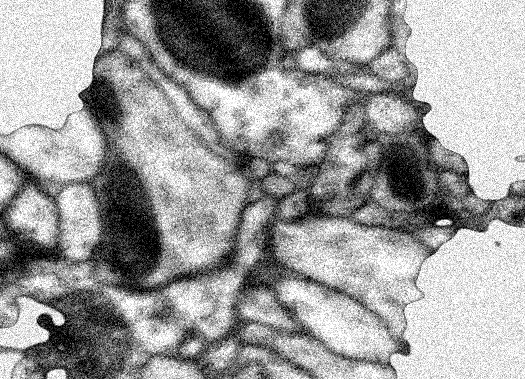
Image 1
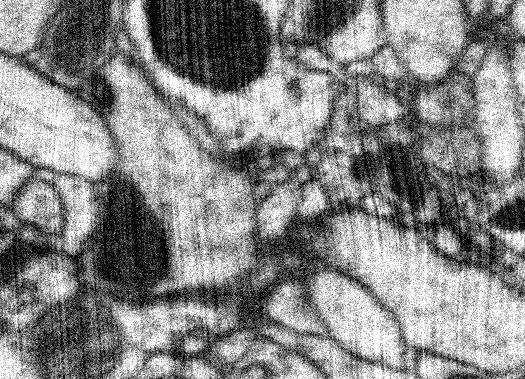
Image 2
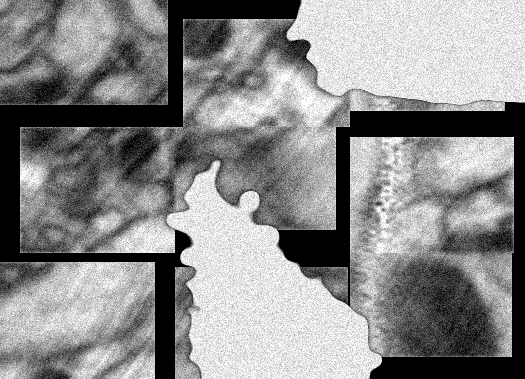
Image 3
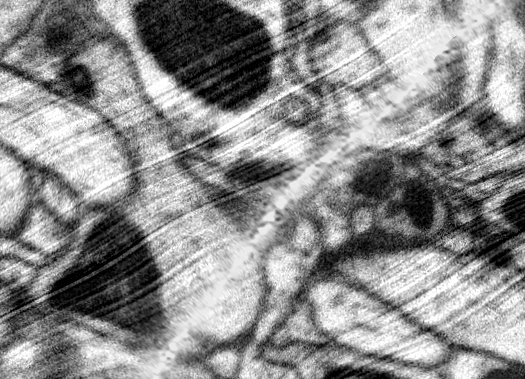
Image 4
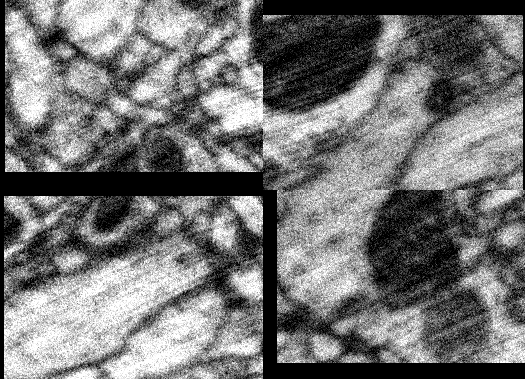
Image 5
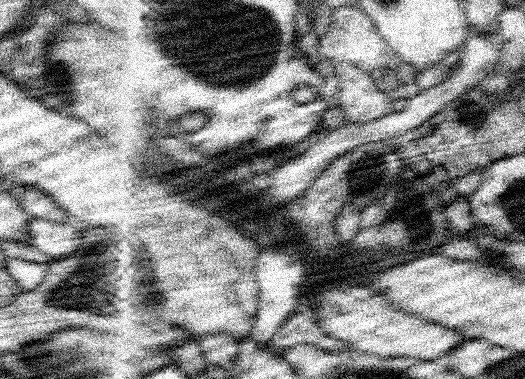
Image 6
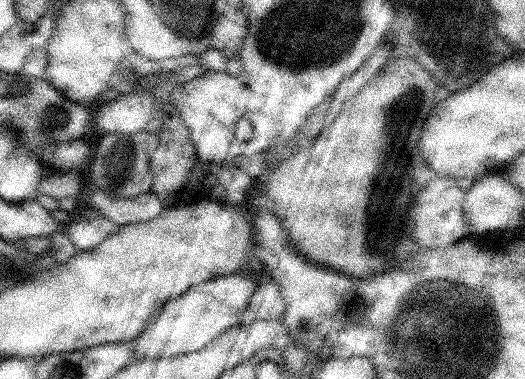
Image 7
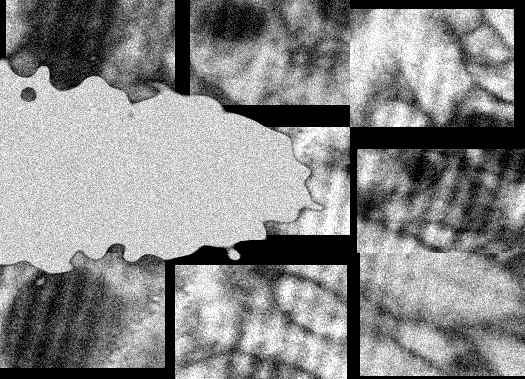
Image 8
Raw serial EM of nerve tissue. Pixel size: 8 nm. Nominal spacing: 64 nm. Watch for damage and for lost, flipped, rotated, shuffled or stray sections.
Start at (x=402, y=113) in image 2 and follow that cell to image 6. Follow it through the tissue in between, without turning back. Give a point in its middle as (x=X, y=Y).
(x=363, y=100)

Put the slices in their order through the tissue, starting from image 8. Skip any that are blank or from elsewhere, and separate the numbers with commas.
8, 3, 7, 1, 2, 5, 4, 6

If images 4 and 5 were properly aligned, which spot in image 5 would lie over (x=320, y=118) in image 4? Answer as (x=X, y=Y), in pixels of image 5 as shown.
(x=203, y=83)

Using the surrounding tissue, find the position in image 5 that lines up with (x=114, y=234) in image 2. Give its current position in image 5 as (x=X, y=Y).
(x=425, y=215)

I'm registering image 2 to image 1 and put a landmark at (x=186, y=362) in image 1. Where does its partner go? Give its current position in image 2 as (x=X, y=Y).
(x=194, y=355)

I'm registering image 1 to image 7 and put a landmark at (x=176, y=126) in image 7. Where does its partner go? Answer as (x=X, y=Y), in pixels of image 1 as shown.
(x=349, y=130)

